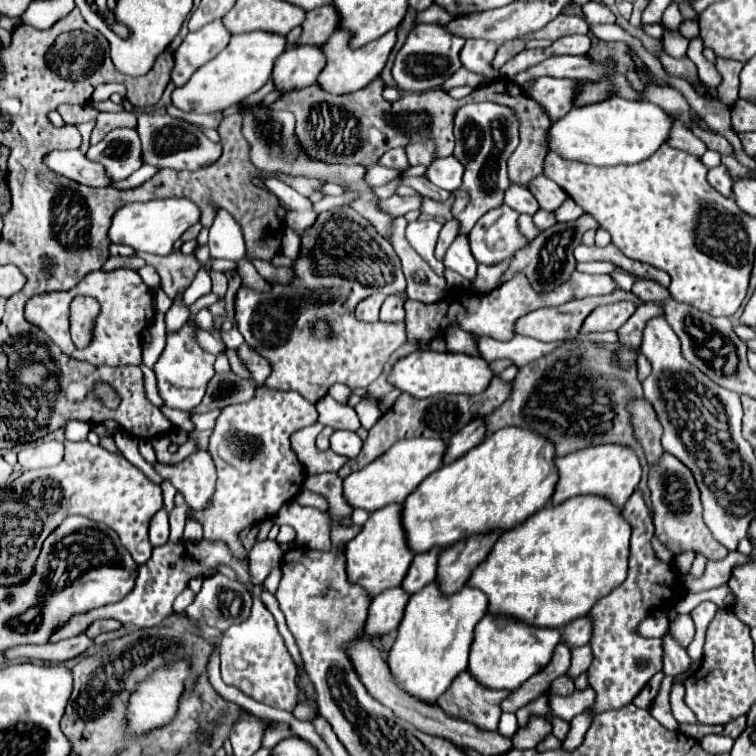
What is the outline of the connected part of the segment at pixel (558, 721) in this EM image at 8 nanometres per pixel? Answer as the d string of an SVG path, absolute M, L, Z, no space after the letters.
M548 718L548 720L550 720L550 724L552 724L552 732L554 732L554 736L556 736L558 740L564 740L564 738L566 738L566 730L570 728L568 722L562 720L562 718Z

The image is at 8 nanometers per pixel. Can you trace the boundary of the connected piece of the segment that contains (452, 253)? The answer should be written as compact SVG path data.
M458 236L452 246L448 248L446 256L444 256L444 266L462 274L464 278L468 278L470 282L476 278L476 268L478 264L474 262L474 256L470 254L470 246L468 246L468 238L466 236Z

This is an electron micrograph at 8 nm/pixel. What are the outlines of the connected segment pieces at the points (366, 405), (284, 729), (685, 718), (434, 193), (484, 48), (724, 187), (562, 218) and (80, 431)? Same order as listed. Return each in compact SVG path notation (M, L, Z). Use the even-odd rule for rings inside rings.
M369 392L364 395L363 401L355 406L355 410L359 416L362 427L366 430L372 428L382 415L375 403L374 397Z
M285 722L277 723L272 729L265 731L261 747L272 749L279 741L290 736L290 726Z
M672 684L672 690L670 690L670 708L672 708L672 716L678 722L690 722L690 724L696 722L694 712L684 702L684 684Z
M424 175L415 177L406 177L400 180L400 184L409 186L420 192L422 196L428 196L428 198L434 198L434 200L446 200L450 196L450 192L437 188L433 185Z
M468 40L460 52L460 60L464 68L482 74L484 78L494 78L498 72L492 68L492 58L498 50L498 44L486 40Z
M720 164L718 168L712 168L706 180L710 182L710 186L714 186L714 190L722 192L724 196L732 196L732 176L724 164Z
M568 198L558 210L556 210L556 220L558 222L570 222L570 220L578 220L578 216L582 216L584 210L572 200Z
M70 420L70 424L66 424L66 440L86 440L90 426L86 422L78 422L78 420Z

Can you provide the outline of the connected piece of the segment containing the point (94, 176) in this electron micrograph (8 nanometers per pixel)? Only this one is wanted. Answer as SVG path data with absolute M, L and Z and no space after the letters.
M56 150L56 152L50 152L46 158L44 158L46 166L52 168L54 172L74 180L74 182L80 182L80 184L86 184L86 186L110 186L112 180L110 176L106 174L106 168L98 162L92 162L88 160L80 150Z

